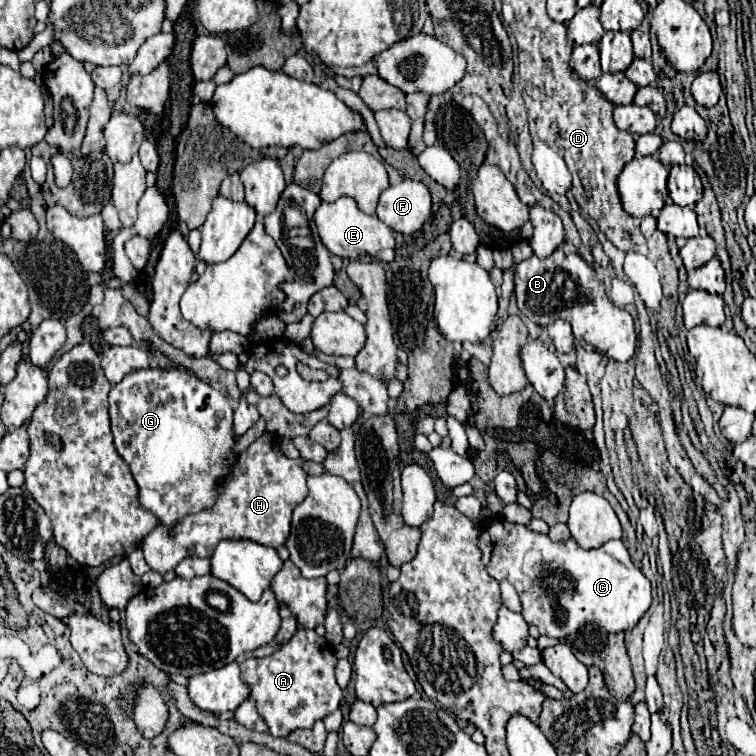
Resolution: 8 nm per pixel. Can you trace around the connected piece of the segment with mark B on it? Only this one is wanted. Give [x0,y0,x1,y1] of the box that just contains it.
[514,250,636,362]

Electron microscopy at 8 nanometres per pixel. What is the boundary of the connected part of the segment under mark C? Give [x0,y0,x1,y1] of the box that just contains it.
[480,520,652,638]

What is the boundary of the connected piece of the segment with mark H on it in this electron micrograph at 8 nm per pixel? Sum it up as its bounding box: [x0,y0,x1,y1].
[142,434,308,574]

